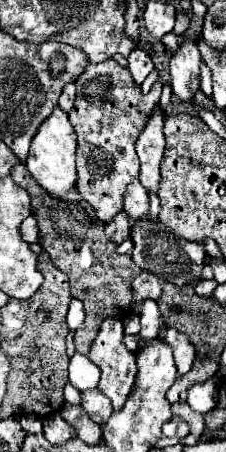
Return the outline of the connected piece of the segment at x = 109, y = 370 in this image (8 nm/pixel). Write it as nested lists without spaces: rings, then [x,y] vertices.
[[[105,319],[101,323],[101,329],[97,333],[97,337],[91,343],[91,353],[89,359],[101,369],[101,381],[99,381],[99,391],[103,395],[107,395],[113,403],[113,409],[119,411],[125,405],[125,399],[135,383],[135,375],[137,375],[137,365],[135,365],[135,357],[131,357],[131,351],[125,349],[123,345],[123,323],[121,319]]]

